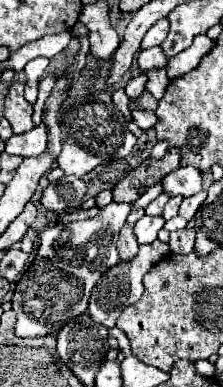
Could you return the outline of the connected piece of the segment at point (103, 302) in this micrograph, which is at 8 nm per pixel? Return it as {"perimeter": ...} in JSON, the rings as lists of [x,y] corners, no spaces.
{"perimeter":[[[155,240],[153,244],[147,244],[147,246],[141,246],[139,248],[139,254],[131,260],[131,262],[119,262],[117,266],[113,266],[111,270],[107,270],[103,274],[103,278],[97,282],[97,286],[93,288],[91,292],[91,298],[89,298],[88,312],[91,314],[91,318],[94,322],[104,325],[108,329],[116,326],[117,318],[119,318],[119,312],[137,302],[143,294],[143,276],[161,260],[169,254],[169,246]]]}

